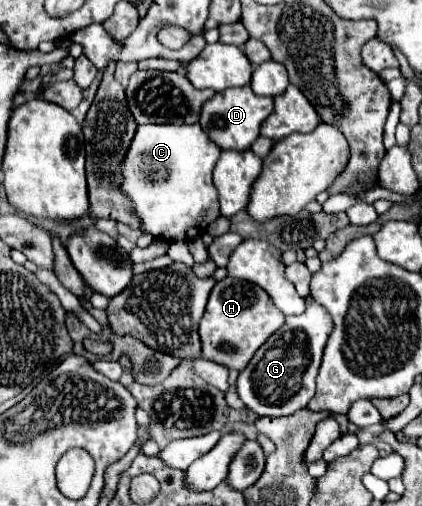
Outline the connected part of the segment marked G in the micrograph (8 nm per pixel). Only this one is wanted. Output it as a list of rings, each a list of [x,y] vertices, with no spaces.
[[[311,294],[305,296],[305,304],[305,312],[299,316],[287,316],[285,326],[281,326],[281,330],[257,350],[251,364],[237,378],[239,398],[257,416],[291,416],[297,410],[307,408],[313,398],[315,376],[319,372],[325,342],[333,332],[333,318]]]

